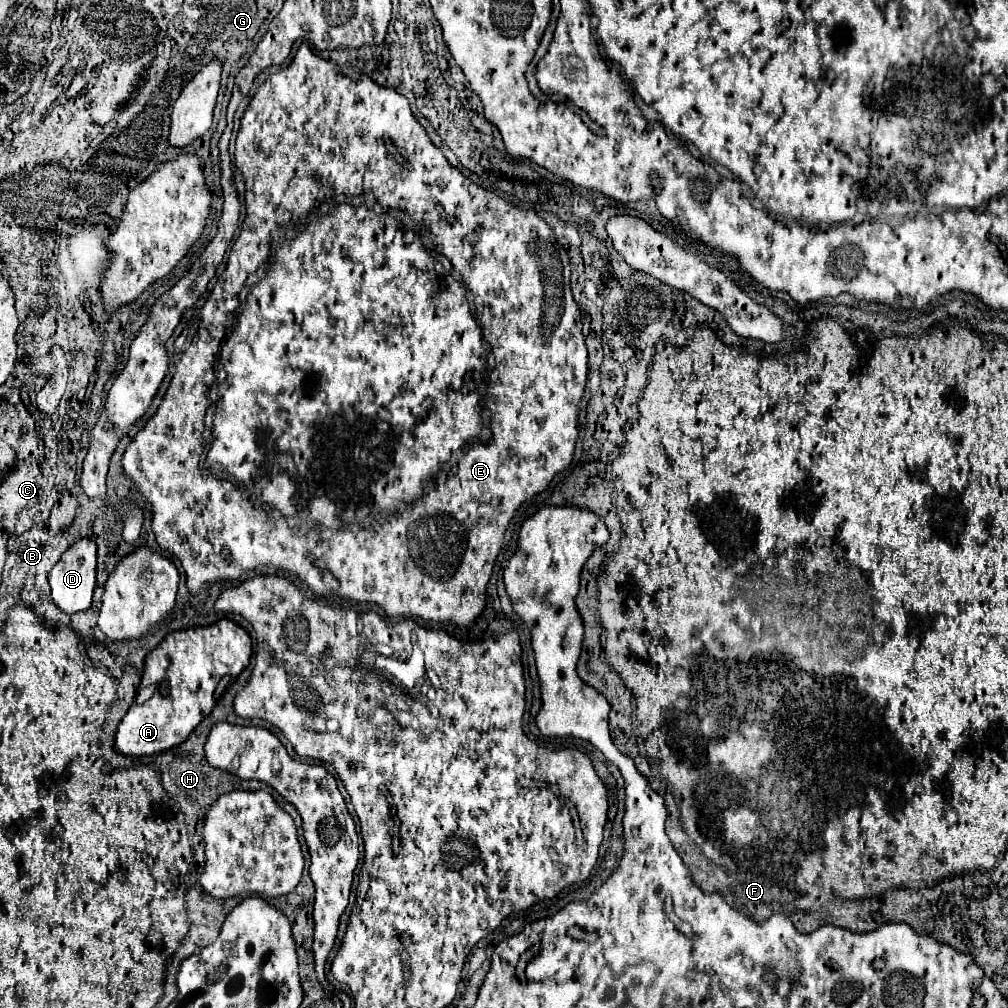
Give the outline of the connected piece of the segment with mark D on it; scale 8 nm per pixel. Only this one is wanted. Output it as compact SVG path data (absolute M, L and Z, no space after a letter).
M84 537L66 549L60 561L48 573L48 583L52 587L52 599L64 613L86 611L92 605L92 593L96 585L96 539Z

